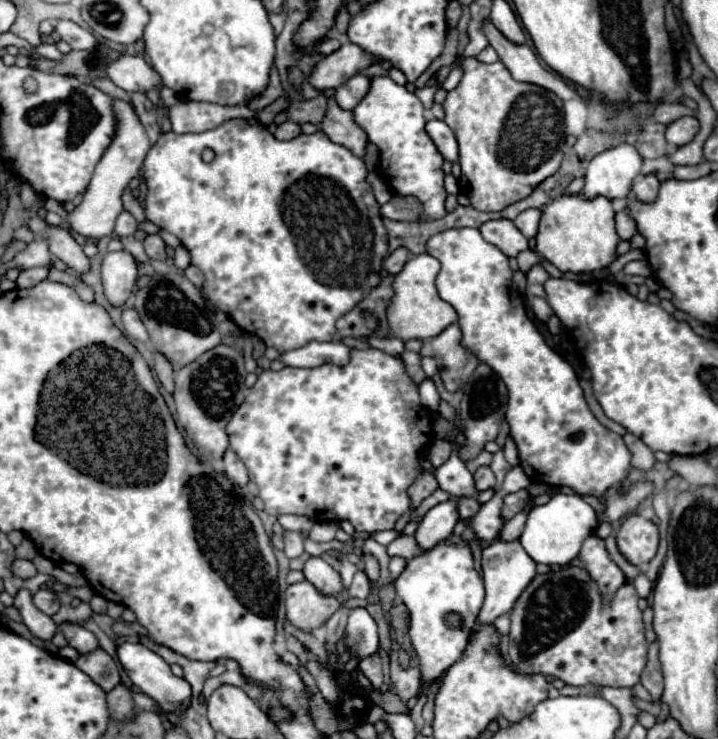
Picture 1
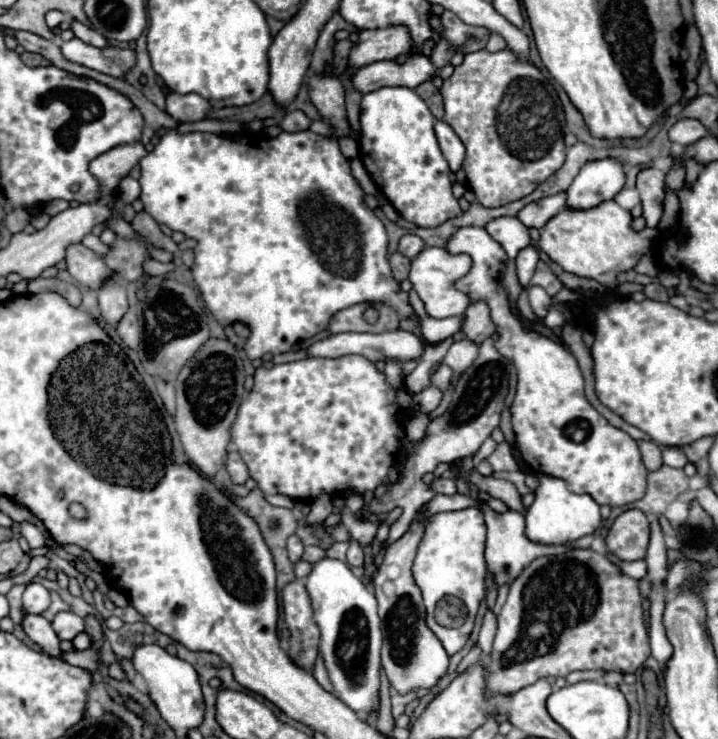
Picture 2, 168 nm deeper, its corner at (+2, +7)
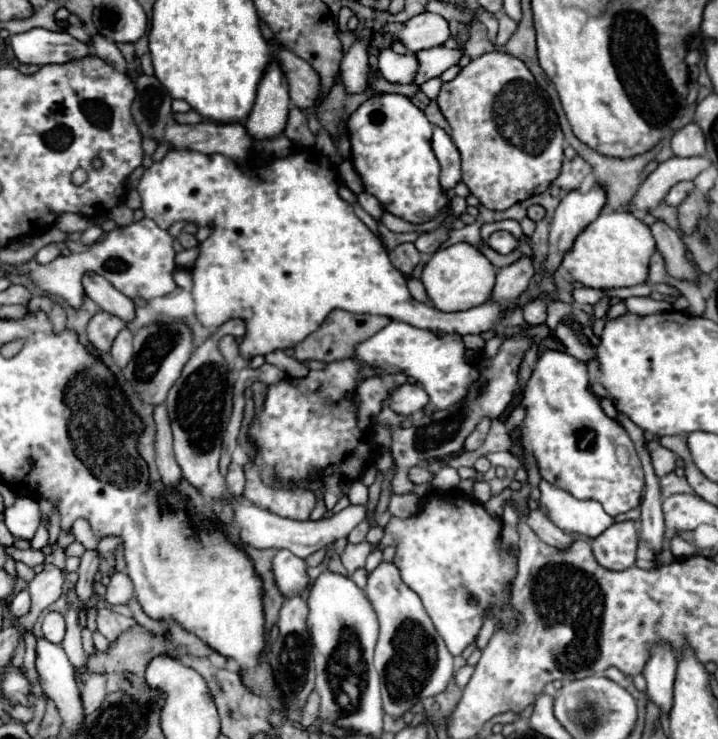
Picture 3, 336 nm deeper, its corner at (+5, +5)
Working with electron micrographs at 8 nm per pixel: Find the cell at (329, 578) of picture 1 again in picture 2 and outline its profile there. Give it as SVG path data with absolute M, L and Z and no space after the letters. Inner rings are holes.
M322 558L312 564L312 572L306 578L306 590L312 600L314 620L318 620L320 626L320 654L334 684L336 696L354 712L378 710L382 632L374 594L344 562L336 558Z

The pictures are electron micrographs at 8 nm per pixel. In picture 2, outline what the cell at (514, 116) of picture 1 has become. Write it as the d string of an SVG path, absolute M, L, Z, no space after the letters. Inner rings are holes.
M508 48L494 54L486 50L466 54L464 62L454 68L454 74L444 80L440 94L446 108L444 122L452 126L452 130L466 146L462 168L466 172L468 188L476 194L476 200L482 206L504 206L508 202L520 200L514 196L528 196L538 184L542 184L564 164L564 110L558 94L534 64L516 60Z

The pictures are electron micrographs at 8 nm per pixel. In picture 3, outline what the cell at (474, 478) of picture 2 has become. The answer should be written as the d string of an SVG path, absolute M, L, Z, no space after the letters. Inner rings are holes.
M529 510L529 516L527 516L527 524L533 528L533 532L549 546L557 548L557 550L567 550L571 544L573 544L573 538L559 530L541 510Z

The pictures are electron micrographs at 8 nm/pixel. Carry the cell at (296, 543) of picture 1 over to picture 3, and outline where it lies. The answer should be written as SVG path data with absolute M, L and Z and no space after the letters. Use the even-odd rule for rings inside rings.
M279 550L273 558L273 578L279 594L283 598L291 598L293 594L301 594L309 586L307 566L301 558L291 554L289 550Z

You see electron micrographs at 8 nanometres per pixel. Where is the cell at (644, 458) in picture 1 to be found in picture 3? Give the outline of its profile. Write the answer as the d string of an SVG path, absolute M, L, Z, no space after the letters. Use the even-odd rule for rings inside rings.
M651 440L647 444L647 448L651 452L651 462L653 462L653 468L655 468L655 474L657 476L665 476L665 474L669 474L669 472L675 470L677 456L671 450L663 448L657 440Z

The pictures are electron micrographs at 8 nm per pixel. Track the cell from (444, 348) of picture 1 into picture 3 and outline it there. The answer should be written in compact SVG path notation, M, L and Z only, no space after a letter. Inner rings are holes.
M521 256L517 262L501 268L497 272L497 284L493 288L491 300L497 300L503 308L509 308L521 292L525 292L531 284L531 278L535 274L533 258Z

